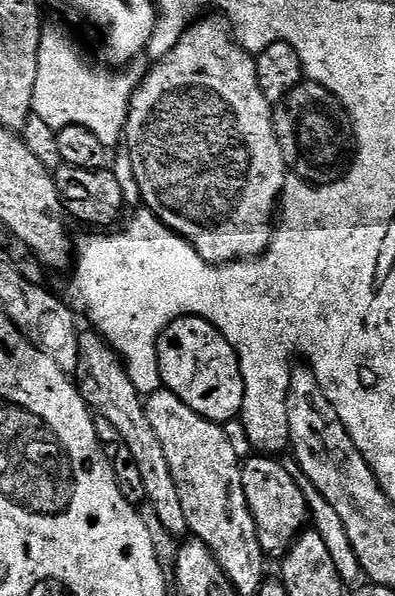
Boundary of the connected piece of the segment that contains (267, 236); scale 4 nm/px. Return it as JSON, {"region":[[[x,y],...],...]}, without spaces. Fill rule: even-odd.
{"region":[[[213,20],[190,23],[175,47],[154,63],[157,65],[142,78],[141,84],[139,80],[129,103],[123,137],[123,148],[129,151],[129,168],[133,171],[133,180],[137,183],[141,204],[152,211],[171,231],[184,236],[187,243],[198,252],[199,257],[205,259],[208,264],[231,264],[256,258],[269,247],[275,231],[275,213],[278,211],[281,191],[287,179],[287,165],[273,129],[273,108],[267,98],[263,98],[263,90],[259,90],[257,61],[250,53],[242,50],[240,44],[233,39],[230,29],[224,23],[221,24],[216,24]]]}

